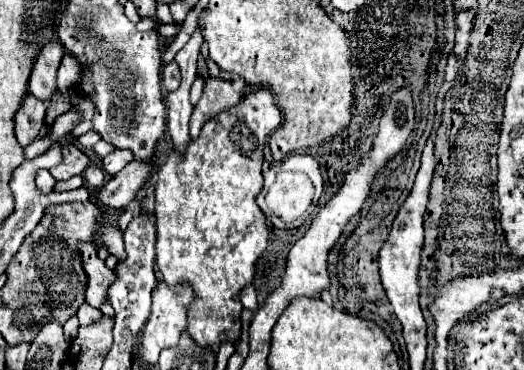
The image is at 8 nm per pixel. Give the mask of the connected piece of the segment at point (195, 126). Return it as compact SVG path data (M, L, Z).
M209 78L203 90L203 98L197 102L191 114L191 140L199 136L203 124L211 120L211 116L217 116L217 112L223 112L223 108L233 108L235 104L239 104L239 100L241 96L233 92L231 80Z

